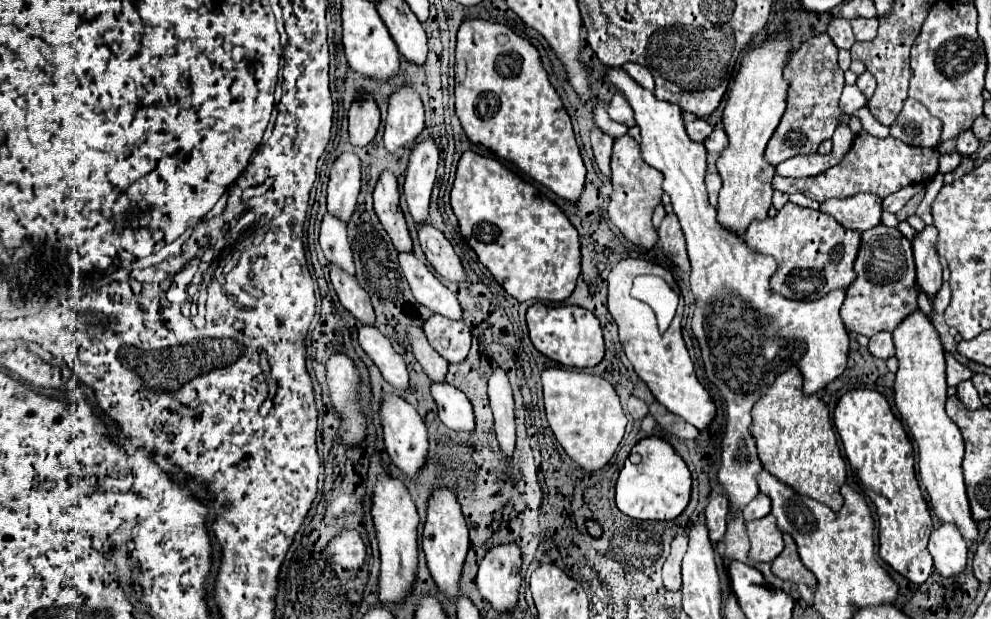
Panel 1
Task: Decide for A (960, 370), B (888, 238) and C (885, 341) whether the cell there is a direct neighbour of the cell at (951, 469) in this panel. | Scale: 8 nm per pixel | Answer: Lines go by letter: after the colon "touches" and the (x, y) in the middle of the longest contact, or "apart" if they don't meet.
A: touches (945, 370)
B: touches (904, 319)
C: touches (893, 343)

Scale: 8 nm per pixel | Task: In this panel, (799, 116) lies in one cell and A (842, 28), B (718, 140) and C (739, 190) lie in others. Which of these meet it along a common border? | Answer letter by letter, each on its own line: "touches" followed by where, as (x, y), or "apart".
A: touches (832, 41)
B: apart
C: touches (782, 113)

